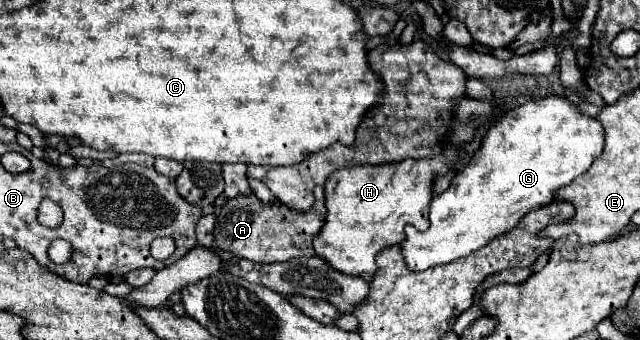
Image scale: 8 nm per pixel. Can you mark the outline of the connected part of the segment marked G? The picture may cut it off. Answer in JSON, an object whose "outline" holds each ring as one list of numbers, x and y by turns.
{"outline":[[566,96,542,98,536,102,526,102,524,106,506,112,484,136,482,148,472,156,470,164,456,174,446,194,432,200,432,224,426,232,418,232,406,226,406,240,400,244,406,264,414,272,426,268,448,264,474,250,486,246,492,238,510,232,530,210,548,206,556,192,570,184,576,176,584,174,604,150,604,128,598,118,580,112]]}

